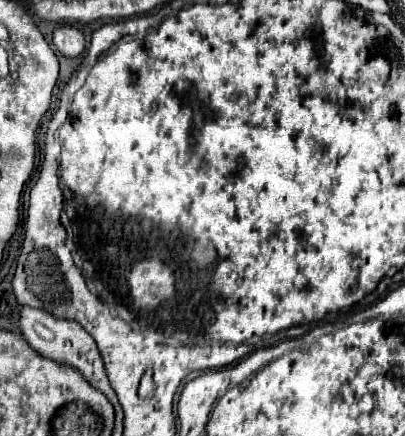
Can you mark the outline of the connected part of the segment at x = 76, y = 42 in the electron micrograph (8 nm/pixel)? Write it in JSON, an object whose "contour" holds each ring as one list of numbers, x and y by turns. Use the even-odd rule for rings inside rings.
{"contour":[[58,26,54,30,54,46,66,58,78,58,84,52,84,34,72,26]]}

